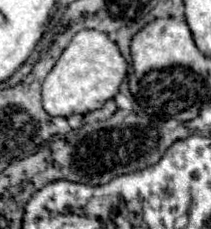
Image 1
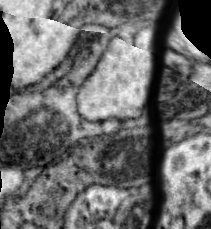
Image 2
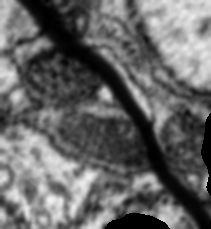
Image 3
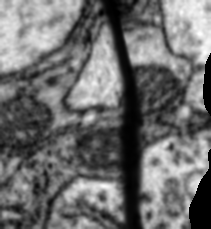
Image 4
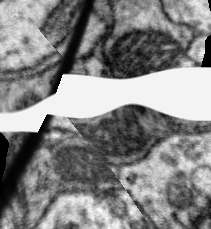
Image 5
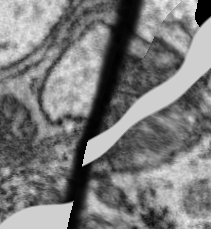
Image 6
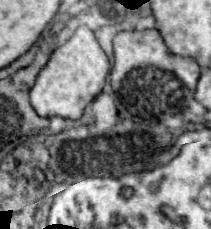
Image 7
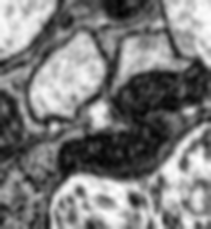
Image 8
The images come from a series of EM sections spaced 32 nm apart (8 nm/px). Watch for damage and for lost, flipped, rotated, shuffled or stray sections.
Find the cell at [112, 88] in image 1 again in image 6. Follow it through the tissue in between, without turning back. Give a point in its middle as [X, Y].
[93, 71]

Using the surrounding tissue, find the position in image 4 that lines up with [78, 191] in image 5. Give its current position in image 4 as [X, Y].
[101, 178]

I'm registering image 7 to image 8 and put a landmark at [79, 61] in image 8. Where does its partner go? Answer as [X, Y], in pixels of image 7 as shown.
[83, 57]

